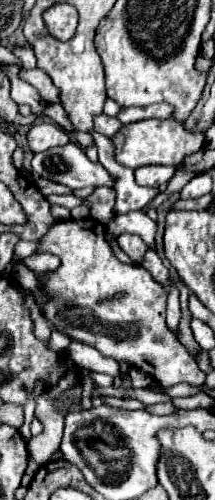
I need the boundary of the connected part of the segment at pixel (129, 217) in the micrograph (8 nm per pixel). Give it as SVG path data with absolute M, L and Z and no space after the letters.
M132 210L126 214L118 214L112 222L108 222L108 230L114 234L122 234L122 232L134 232L138 236L142 236L142 240L148 246L154 246L154 232L156 232L156 222L148 218L148 214L144 210Z

